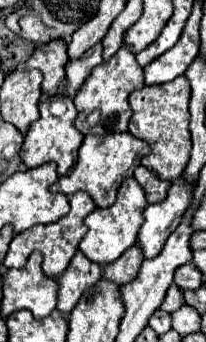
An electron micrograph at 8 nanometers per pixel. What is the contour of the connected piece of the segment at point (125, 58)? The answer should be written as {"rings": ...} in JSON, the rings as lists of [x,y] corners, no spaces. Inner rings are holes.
{"rings":[[[122,45],[116,51],[116,55],[110,57],[110,61],[92,69],[90,77],[86,79],[86,83],[82,85],[82,89],[74,97],[74,105],[78,109],[78,117],[74,121],[76,129],[82,135],[106,135],[106,133],[128,131],[128,121],[130,121],[130,115],[132,115],[132,109],[128,105],[128,95],[130,95],[130,91],[140,89],[142,85],[144,85],[142,67],[138,65],[134,53],[130,53],[130,49],[126,49],[126,45]],[[92,111],[100,111],[100,121],[96,125],[88,125],[88,121],[86,121],[86,117]]]}

